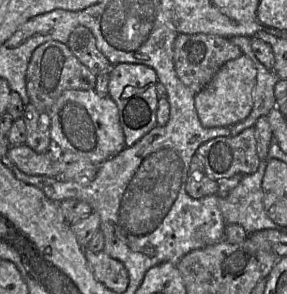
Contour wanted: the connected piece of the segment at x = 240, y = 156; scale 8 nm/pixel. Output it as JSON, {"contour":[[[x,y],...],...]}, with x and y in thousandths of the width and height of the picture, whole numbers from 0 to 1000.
{"contour":[[[885,429],[822,463],[735,473],[690,500],[683,527],[711,558],[714,595],[749,616],[819,592],[878,592],[909,548]]]}

